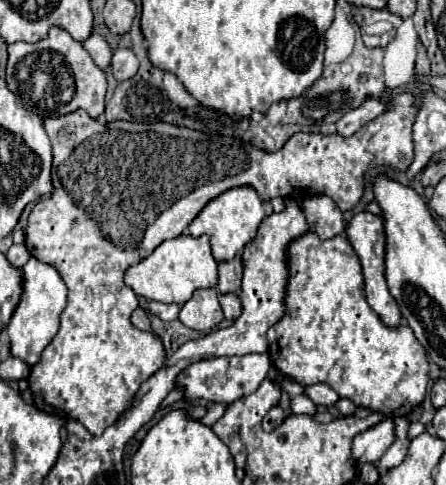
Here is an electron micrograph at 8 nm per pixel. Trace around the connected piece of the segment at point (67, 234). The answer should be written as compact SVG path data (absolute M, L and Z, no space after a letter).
M401 93L389 111L351 137L339 137L337 133L295 133L275 153L267 153L233 137L201 137L201 131L171 123L113 121L103 125L97 119L91 119L83 109L63 117L45 119L45 131L53 145L53 193L43 197L31 209L27 217L25 247L35 259L57 269L69 289L69 299L61 313L59 333L45 347L41 361L33 365L29 373L33 399L35 405L39 405L37 409L61 419L79 419L91 435L101 435L131 405L141 383L165 363L163 341L151 331L135 329L129 321L129 315L139 307L139 301L135 291L123 281L125 271L145 259L163 241L179 237L207 201L233 187L253 185L263 201L273 197L303 199L309 195L327 195L341 211L353 209L363 195L363 173L369 163L375 161L399 171L407 171L411 165L411 127L415 123L415 113L417 107L413 95Z

